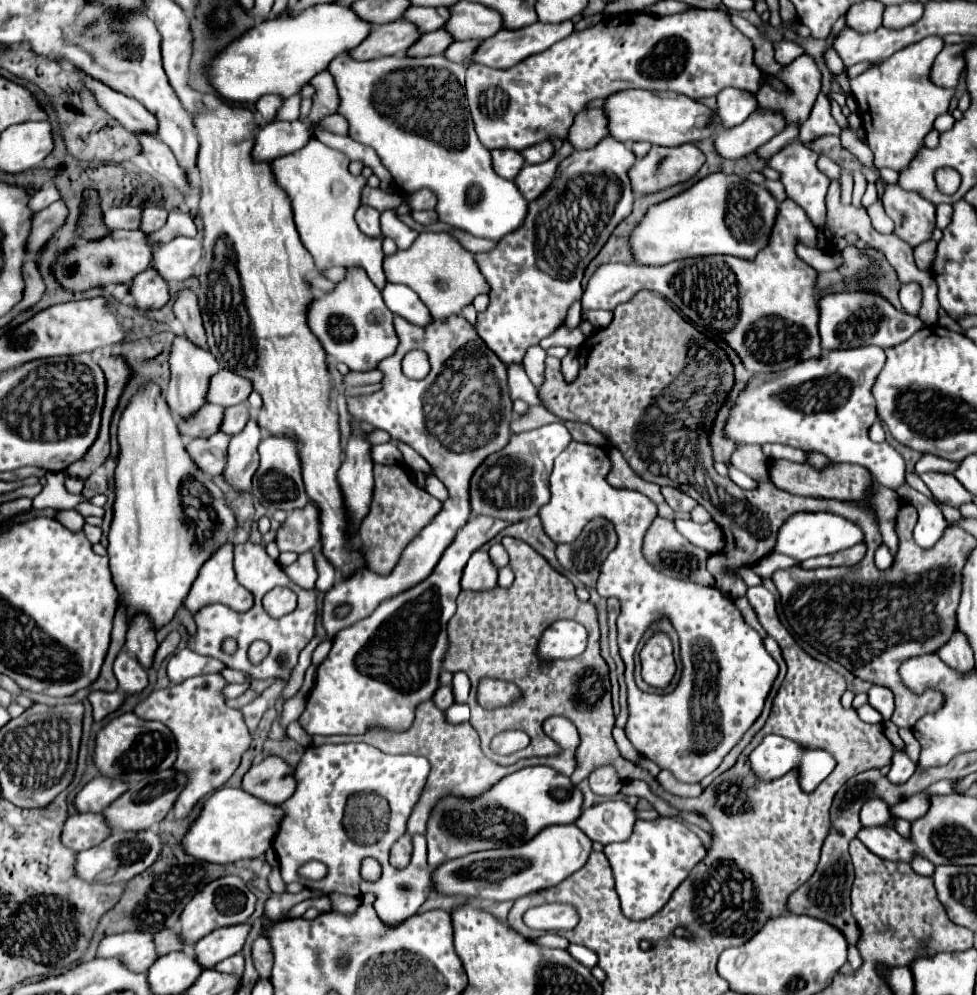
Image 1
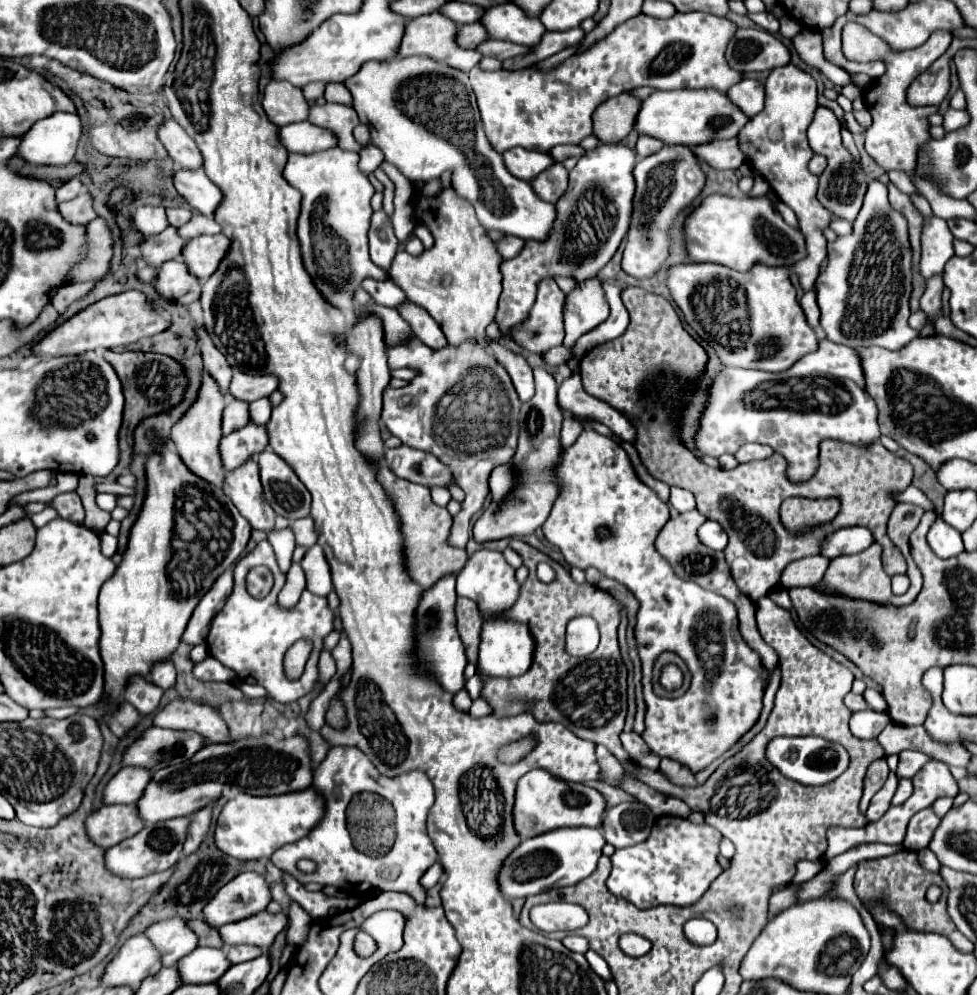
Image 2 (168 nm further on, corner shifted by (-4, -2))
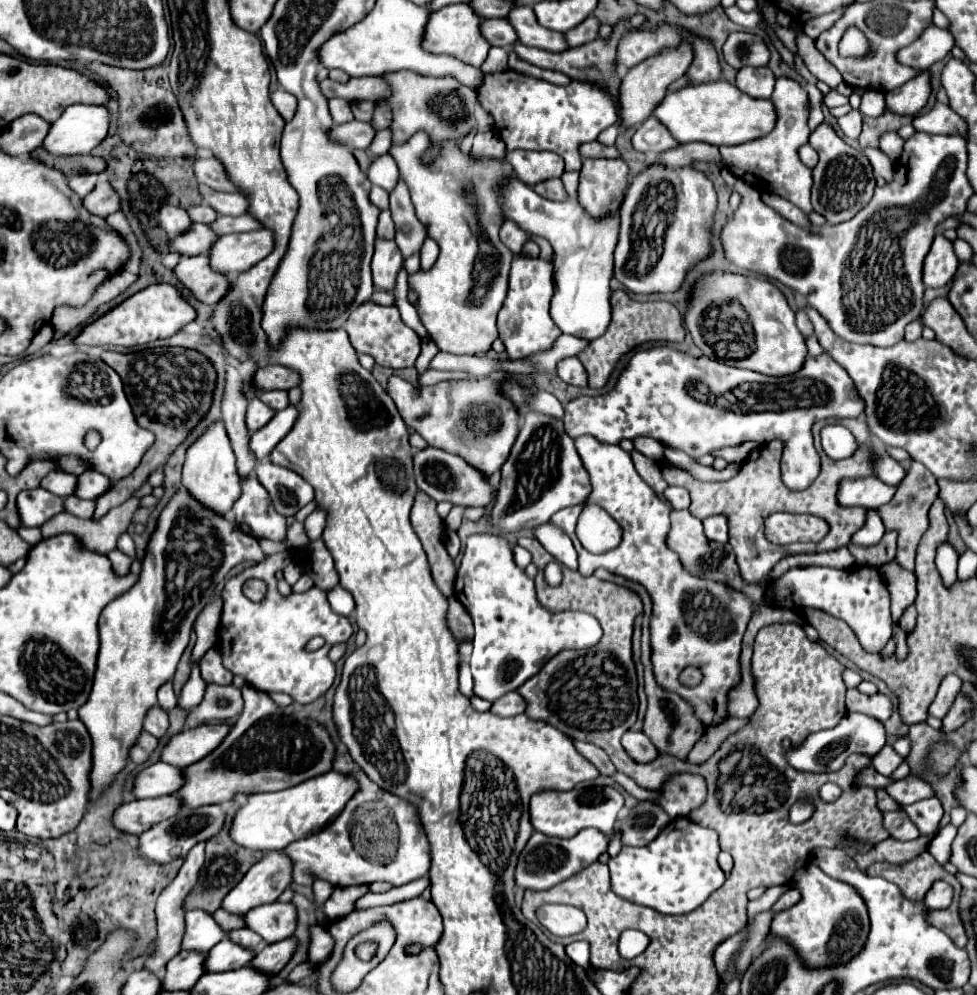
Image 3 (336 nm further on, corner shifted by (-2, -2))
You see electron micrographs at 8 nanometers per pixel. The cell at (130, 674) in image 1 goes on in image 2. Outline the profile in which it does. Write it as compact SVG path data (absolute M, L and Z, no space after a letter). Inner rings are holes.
M136 677L130 681L124 699L136 707L136 711L140 715L152 715L162 699L162 689L158 689L154 683L146 681L144 677Z

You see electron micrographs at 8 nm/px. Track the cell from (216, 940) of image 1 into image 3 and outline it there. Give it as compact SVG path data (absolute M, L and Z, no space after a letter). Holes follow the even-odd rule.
M292 903L260 905L244 917L246 927L256 931L266 943L288 939L296 927L296 907Z

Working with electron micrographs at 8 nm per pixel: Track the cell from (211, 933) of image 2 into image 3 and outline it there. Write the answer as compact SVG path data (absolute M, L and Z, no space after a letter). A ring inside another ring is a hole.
M222 909L214 911L214 913L212 913L212 917L214 917L214 921L216 921L216 923L220 923L222 931L226 933L226 937L230 935L230 931L232 931L232 929L240 929L240 927L244 927L244 917L228 915L228 913L224 913Z

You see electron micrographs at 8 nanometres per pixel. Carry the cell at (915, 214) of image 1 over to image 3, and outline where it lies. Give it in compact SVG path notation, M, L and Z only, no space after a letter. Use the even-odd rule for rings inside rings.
M936 235L924 259L924 269L922 269L924 285L944 287L954 277L956 267L958 267L958 259L952 249L952 241L948 241L944 235Z

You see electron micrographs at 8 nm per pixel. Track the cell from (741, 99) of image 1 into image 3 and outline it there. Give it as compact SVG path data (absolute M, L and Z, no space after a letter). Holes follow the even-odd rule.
M744 67L736 75L736 87L754 99L770 99L774 81L776 77L768 67Z

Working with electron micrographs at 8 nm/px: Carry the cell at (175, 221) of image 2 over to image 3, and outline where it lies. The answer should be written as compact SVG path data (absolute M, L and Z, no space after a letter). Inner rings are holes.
M198 205L198 207L190 207L190 209L186 209L186 213L188 213L188 217L192 219L192 223L210 223L212 219L216 219L216 211L212 209L212 207L208 207L208 205Z

